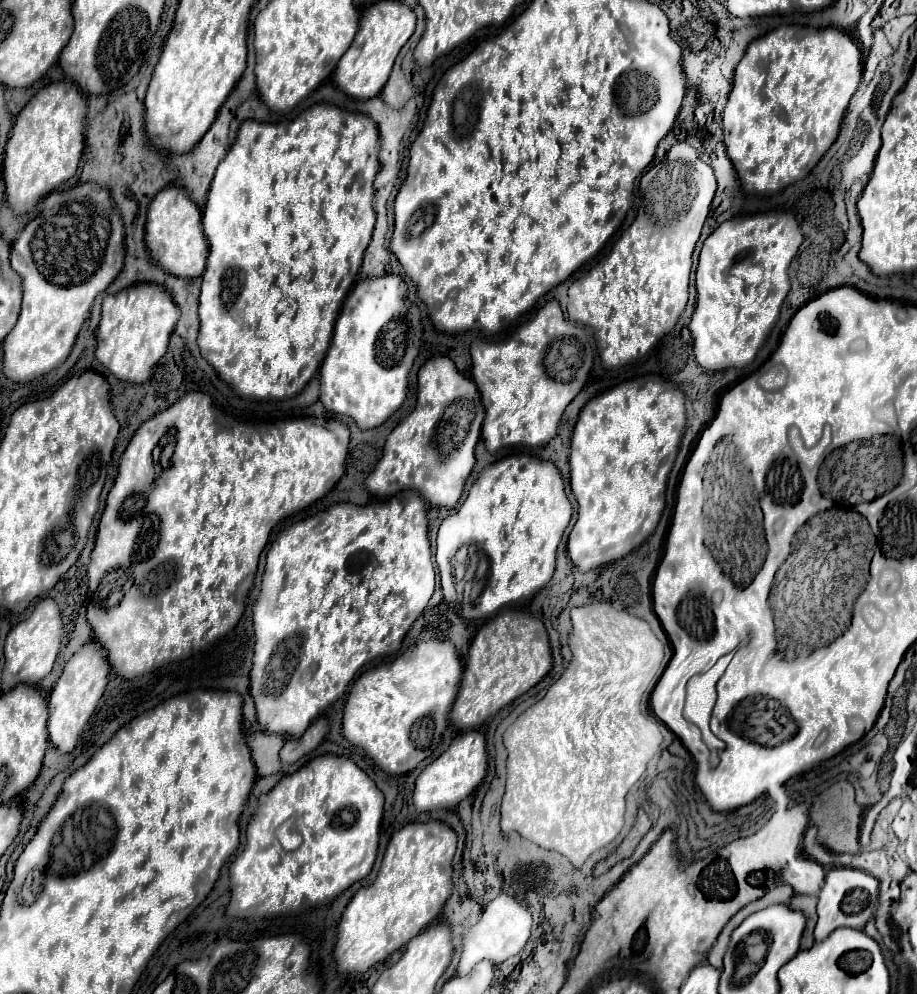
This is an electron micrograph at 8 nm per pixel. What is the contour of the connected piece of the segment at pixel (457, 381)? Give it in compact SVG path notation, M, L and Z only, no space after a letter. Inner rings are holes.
M435 356L427 360L419 370L419 396L415 410L389 434L383 446L383 458L365 480L369 494L387 498L401 490L411 488L417 490L431 506L455 508L475 464L475 446L479 442L483 418L485 418L485 408L481 404L479 390L473 384L473 380L459 374L455 364L447 356Z

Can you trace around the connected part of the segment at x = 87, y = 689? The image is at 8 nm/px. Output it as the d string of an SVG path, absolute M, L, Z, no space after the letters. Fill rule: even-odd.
M87 642L67 662L61 678L55 682L51 696L49 696L49 722L47 722L49 726L47 726L47 730L49 730L49 742L57 750L61 750L61 752L75 750L87 720L95 712L97 702L105 692L105 686L109 682L109 678L107 678L109 670L111 670L111 666L107 662L107 652L97 642Z

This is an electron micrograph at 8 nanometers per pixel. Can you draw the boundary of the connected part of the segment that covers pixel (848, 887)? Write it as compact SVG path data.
M833 868L825 876L825 884L819 892L819 904L817 904L819 920L815 926L815 942L825 940L833 930L841 926L863 930L867 920L875 916L877 900L879 900L879 882L875 876L855 868Z

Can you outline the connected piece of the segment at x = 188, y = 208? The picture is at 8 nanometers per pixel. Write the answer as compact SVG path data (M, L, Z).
M179 186L163 188L149 204L145 224L145 244L155 264L179 278L197 278L205 270L209 244L201 228L201 210L189 200L187 192Z

